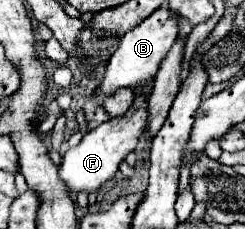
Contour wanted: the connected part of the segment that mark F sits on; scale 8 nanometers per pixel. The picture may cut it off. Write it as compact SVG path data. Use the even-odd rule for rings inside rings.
M142 86L140 92L136 92L136 104L132 104L132 108L128 108L124 116L110 118L98 128L86 132L82 142L64 154L62 164L60 164L60 178L66 182L68 190L70 192L80 192L80 190L94 192L100 186L104 186L118 172L118 164L132 150L136 150L146 124L148 124L148 102L144 98L144 86Z

